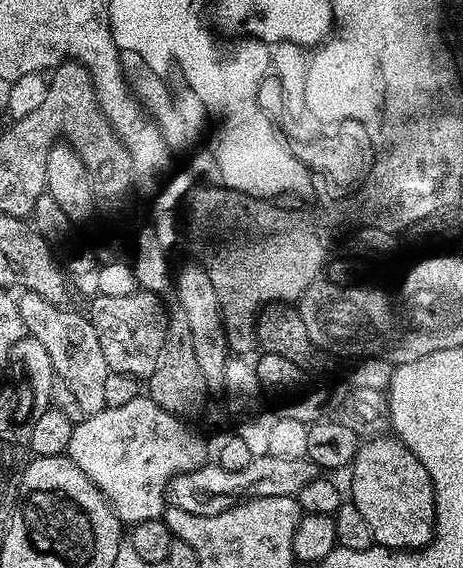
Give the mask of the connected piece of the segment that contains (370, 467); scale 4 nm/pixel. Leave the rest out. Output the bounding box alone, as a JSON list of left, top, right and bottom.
[350,436,436,550]

